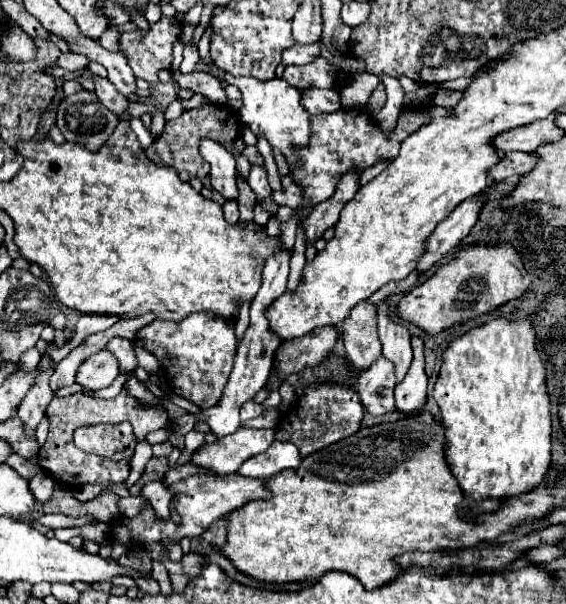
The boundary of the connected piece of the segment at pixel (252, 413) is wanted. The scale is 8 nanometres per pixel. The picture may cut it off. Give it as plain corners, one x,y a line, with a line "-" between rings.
247,401
243,407
241,407
241,421
247,421
247,419
255,419
263,413
263,407
255,401

